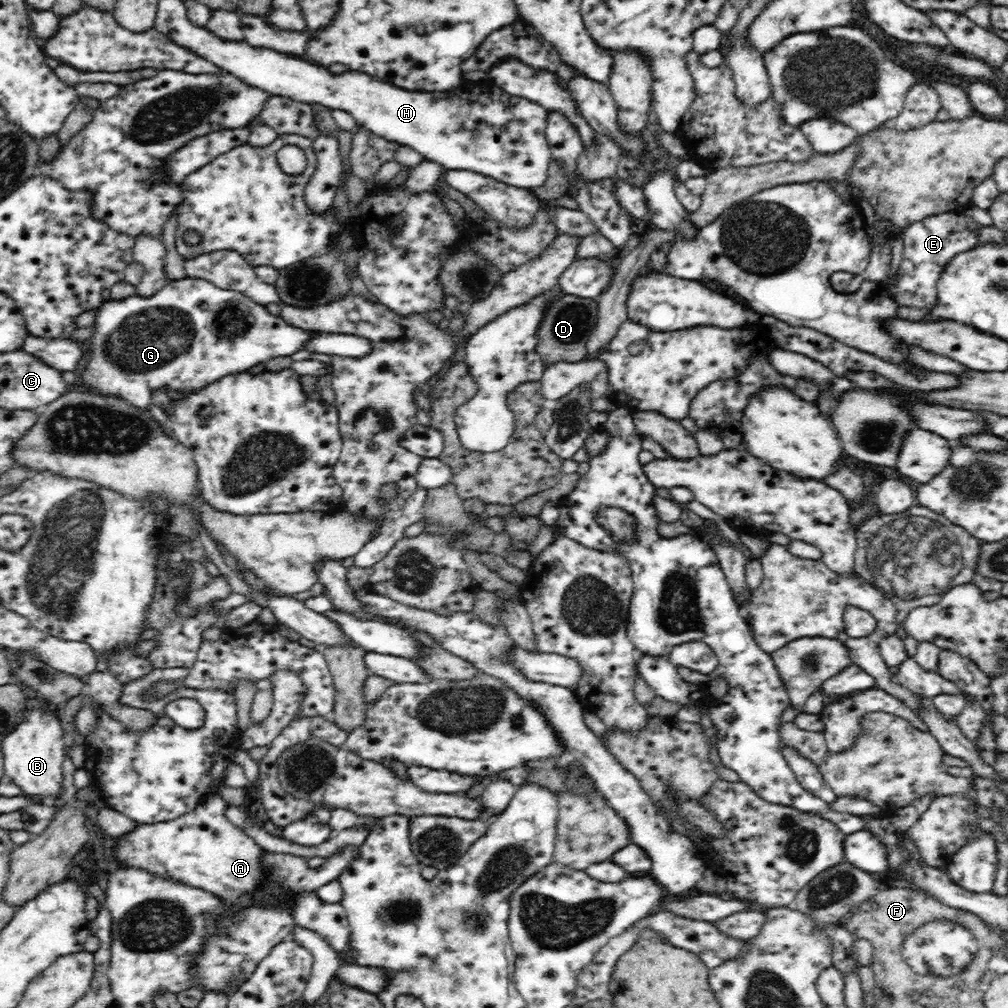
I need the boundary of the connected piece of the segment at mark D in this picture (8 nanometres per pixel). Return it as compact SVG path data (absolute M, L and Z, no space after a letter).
M562 293L547 309L540 321L535 353L546 368L560 361L575 363L586 360L586 346L598 318L597 298L580 298Z

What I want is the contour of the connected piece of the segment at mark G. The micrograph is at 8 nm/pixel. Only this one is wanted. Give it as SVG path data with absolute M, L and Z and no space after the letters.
M184 277L178 280L168 281L168 284L164 286L164 288L161 288L152 296L144 297L134 294L120 300L114 300L112 298L103 300L102 304L96 309L95 323L93 324L95 329L86 343L86 351L88 351L86 369L80 372L82 384L84 384L86 388L90 388L90 391L93 391L96 394L123 398L132 406L146 412L149 410L150 406L152 406L152 394L158 392L158 389L161 389L162 391L177 390L178 392L200 392L204 390L208 384L220 380L222 376L246 372L249 368L252 368L252 366L265 363L267 360L270 360L270 358L276 358L276 356L290 356L291 354L294 354L294 352L298 352L298 350L305 348L306 343L311 339L311 336L318 333L312 330L304 330L292 326L290 323L287 323L281 315L272 315L266 310L265 305L254 302L242 293L218 288L215 284L210 283L210 281L206 279L194 277Z

